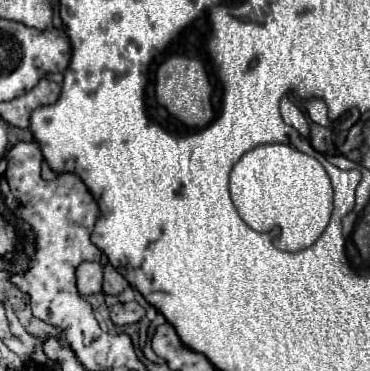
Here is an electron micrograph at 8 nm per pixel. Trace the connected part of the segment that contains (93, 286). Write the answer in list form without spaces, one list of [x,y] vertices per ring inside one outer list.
[[[81,262],[75,272],[77,278],[77,290],[79,294],[87,296],[93,292],[101,290],[101,280],[103,280],[103,268],[97,262]]]

